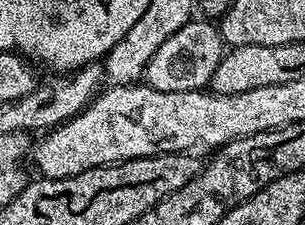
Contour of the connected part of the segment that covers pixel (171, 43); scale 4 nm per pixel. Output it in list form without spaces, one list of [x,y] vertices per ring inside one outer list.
[[[192,19],[163,41],[155,51],[144,73],[146,84],[160,92],[169,93],[202,90],[212,82],[215,69],[219,69],[221,57],[226,50],[227,44],[221,40],[221,32],[216,22]]]

